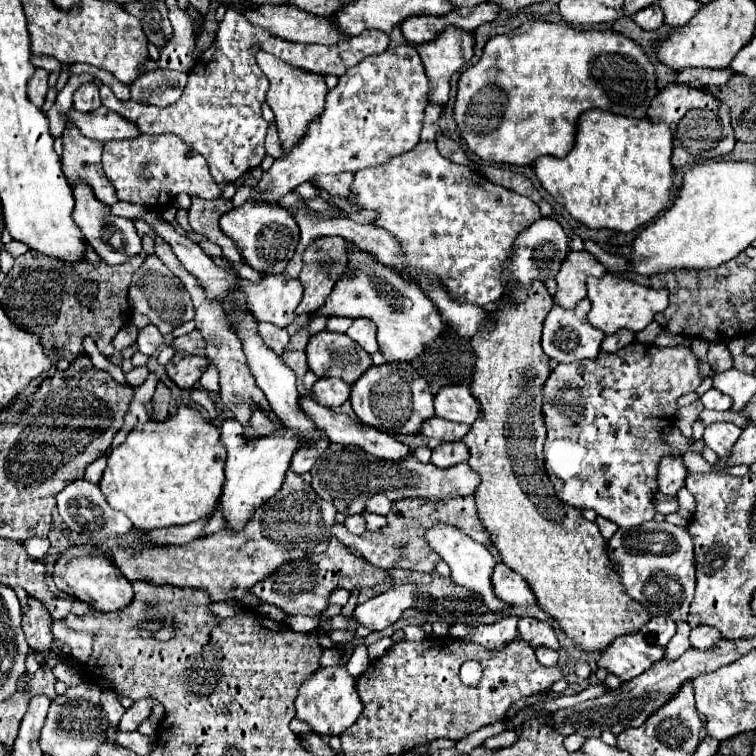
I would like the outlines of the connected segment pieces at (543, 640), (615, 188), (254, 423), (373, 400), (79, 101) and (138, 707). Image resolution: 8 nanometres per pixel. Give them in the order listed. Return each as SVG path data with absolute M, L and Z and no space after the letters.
M537 618L519 620L519 638L533 648L545 646L551 650L559 650L559 642L557 642L557 636L555 636L555 630L551 628L551 624L541 622Z
M587 110L577 120L577 138L571 152L561 160L543 156L535 160L533 168L537 180L555 202L587 228L631 232L671 206L671 154L673 134L667 124L617 116L605 110Z
M255 408L253 418L251 418L251 426L247 430L251 430L253 436L271 436L277 432L277 426L271 422L271 418L263 410Z
M407 362L371 366L351 386L351 404L363 424L393 434L419 434L423 420L435 416L433 394L427 380L419 376L415 368Z
M93 82L81 84L75 92L75 104L73 108L79 112L93 112L101 106L101 98L99 98L99 88Z
M143 698L143 700L137 700L121 718L121 724L119 724L119 730L125 730L125 732L133 732L137 730L137 726L149 718L151 710L155 706L155 700L153 698Z

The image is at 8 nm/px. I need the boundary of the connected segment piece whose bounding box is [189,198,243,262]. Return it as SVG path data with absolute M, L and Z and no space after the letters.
M193 198L193 204L189 208L189 224L193 226L195 232L199 232L199 234L207 236L211 242L219 244L229 262L243 262L237 246L219 228L219 216L223 216L231 208L233 208L233 202L223 200L223 198L217 198L217 200Z

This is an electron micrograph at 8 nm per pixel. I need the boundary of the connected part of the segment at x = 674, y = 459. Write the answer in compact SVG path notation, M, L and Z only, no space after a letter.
M665 456L659 464L659 492L667 496L677 496L677 492L685 486L687 470L679 456Z

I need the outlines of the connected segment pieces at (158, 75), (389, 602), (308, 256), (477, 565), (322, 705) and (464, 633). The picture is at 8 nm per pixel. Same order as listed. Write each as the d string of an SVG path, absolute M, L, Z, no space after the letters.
M163 68L149 70L139 80L133 82L131 98L141 104L169 106L181 96L187 84L185 78L187 74L175 70L163 70Z
M401 584L385 594L379 594L353 610L353 618L369 628L371 632L381 632L393 622L399 620L401 612L413 608L417 602L417 586L415 584Z
M323 236L319 240L313 240L309 248L303 252L303 270L299 274L299 282L305 288L303 300L297 308L297 314L313 314L317 312L325 300L329 298L335 282L345 274L347 270L347 242L339 236Z
M437 524L437 526L429 528L429 530L427 530L427 542L429 542L431 548L433 548L437 554L441 554L441 558L449 564L453 582L459 584L459 586L463 586L463 588L467 588L469 592L477 594L477 596L483 600L487 612L497 614L497 612L509 608L509 604L507 604L507 602L501 602L499 596L495 596L495 592L493 592L491 572L493 572L493 568L495 568L495 558L493 558L493 554L491 554L483 544L471 540L467 534L459 532L457 528L451 528L451 526L447 526L447 524Z
M329 666L329 668L319 668L301 684L295 708L297 708L297 718L307 722L311 732L341 736L347 728L355 724L355 720L363 710L363 704L355 690L355 678L343 666Z
M517 616L503 618L495 624L453 624L449 634L461 642L481 644L487 650L503 648L507 642L511 644L511 640L517 638Z

